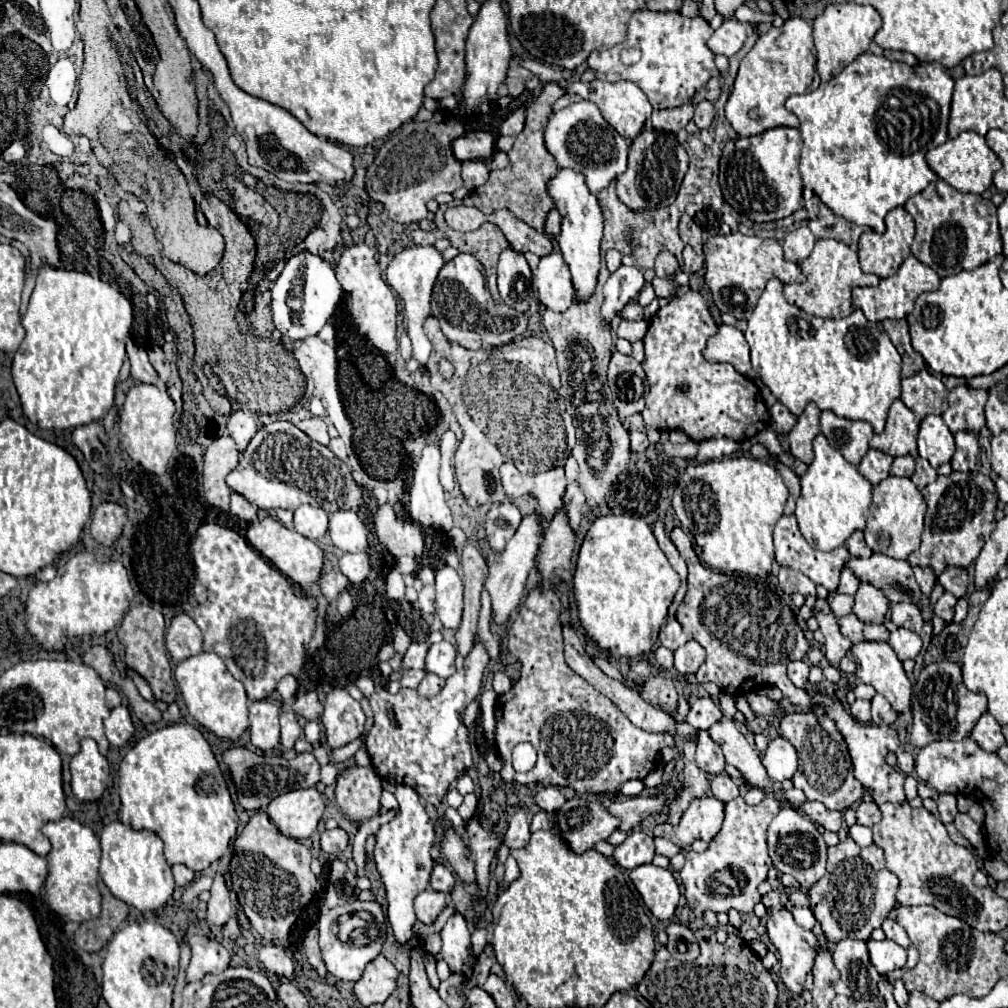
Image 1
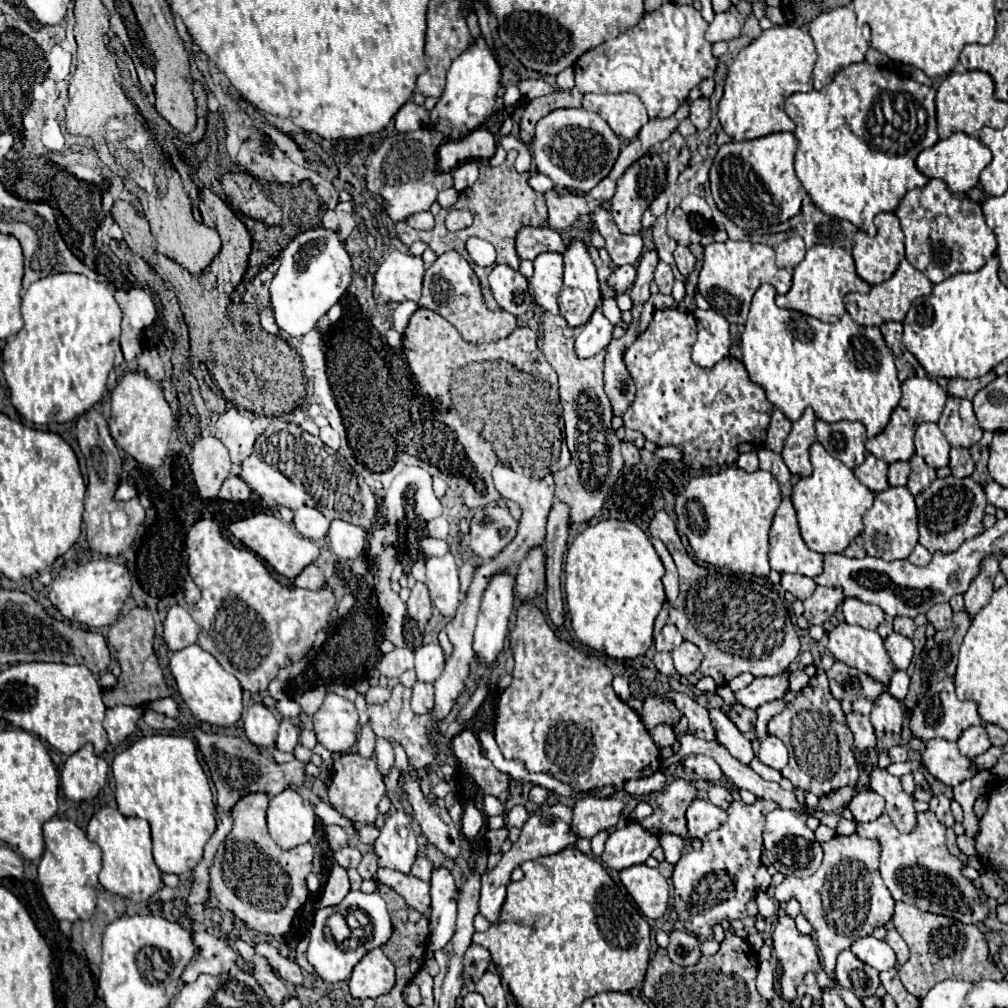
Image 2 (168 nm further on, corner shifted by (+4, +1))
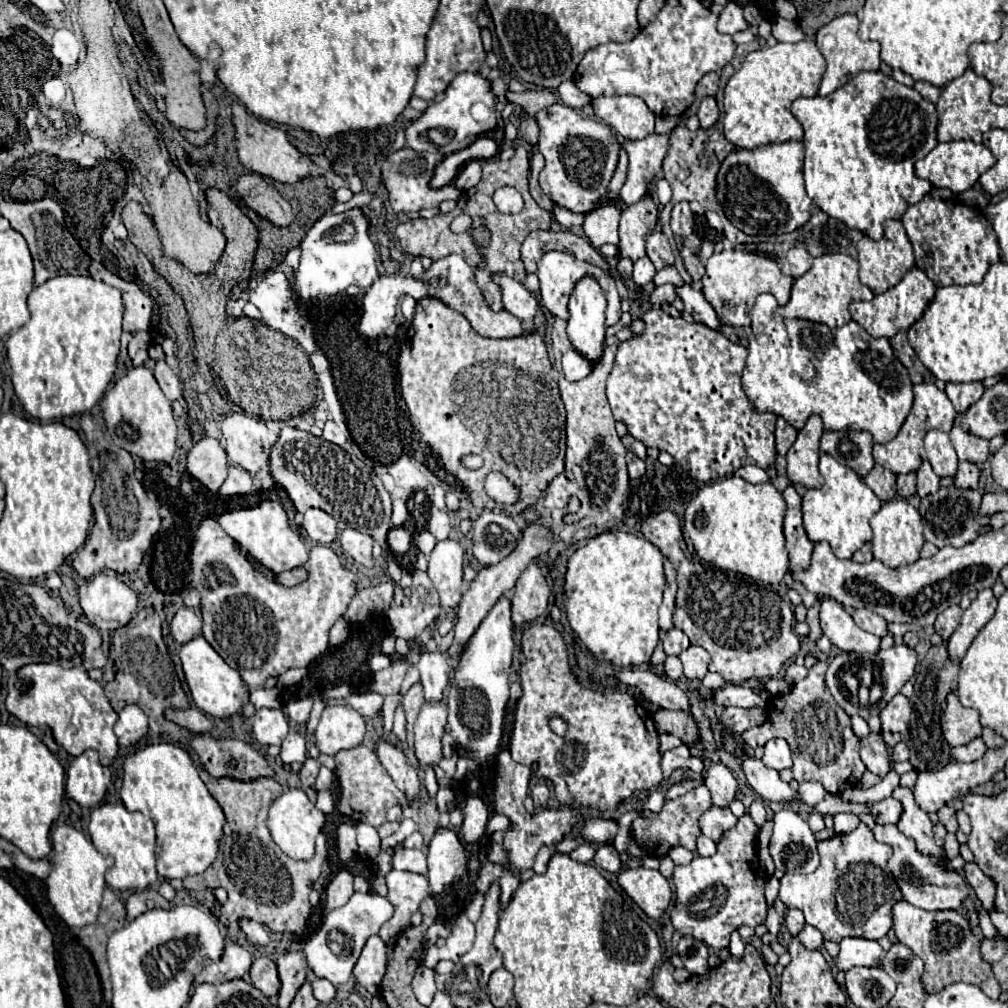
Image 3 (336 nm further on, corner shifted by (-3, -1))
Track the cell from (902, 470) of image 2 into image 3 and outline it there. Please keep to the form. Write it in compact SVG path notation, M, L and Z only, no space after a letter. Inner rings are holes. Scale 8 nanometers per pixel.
M901 473L897 475L897 495L909 499L915 495L915 473Z

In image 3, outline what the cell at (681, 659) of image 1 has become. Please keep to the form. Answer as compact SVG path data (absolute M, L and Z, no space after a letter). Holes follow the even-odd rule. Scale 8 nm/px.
M691 645L687 651L683 651L683 655L679 655L683 669L685 669L685 677L687 679L703 679L709 667L709 653L703 647L695 647Z

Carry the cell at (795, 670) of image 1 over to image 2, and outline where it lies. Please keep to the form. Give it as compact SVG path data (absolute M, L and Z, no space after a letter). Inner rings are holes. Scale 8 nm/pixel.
M784 671L782 675L776 675L776 677L754 679L748 687L734 691L734 697L736 697L736 703L756 709L772 699L784 697L786 687L788 687L788 671Z

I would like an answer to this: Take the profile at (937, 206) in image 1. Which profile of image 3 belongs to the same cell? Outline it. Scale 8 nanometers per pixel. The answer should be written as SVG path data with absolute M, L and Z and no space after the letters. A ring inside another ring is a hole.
M925 195L905 211L901 223L915 249L915 265L937 287L981 283L989 265L999 261L999 241L991 223L981 211L963 203Z

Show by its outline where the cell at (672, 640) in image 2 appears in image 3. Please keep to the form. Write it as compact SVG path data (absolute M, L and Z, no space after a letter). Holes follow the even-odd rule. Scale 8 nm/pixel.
M677 628L669 630L666 638L663 640L663 648L667 656L679 656L689 646L689 638L682 630Z

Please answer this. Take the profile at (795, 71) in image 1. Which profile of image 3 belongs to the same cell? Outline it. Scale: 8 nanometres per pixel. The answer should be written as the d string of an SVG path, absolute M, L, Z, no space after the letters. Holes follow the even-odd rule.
M809 39L799 43L775 43L773 47L749 53L725 87L725 137L735 147L743 149L781 141L801 141L803 127L793 117L791 103L797 97L815 97L823 71L825 57L815 41Z

